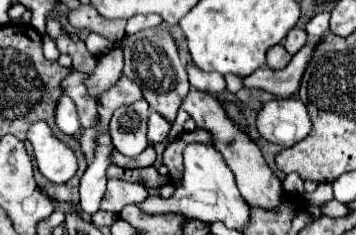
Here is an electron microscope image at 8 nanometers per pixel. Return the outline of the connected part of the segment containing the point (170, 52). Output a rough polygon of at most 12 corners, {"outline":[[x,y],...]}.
{"outline":[[170,27],[126,33],[124,75],[174,123],[190,91]]}

